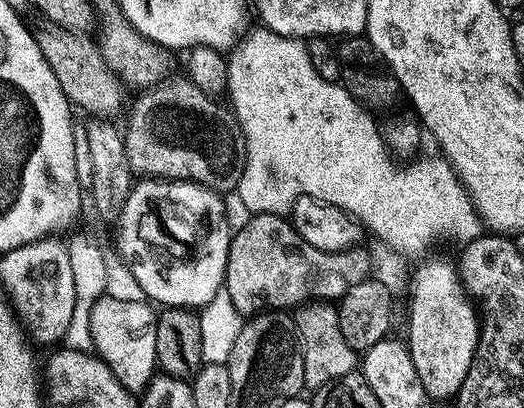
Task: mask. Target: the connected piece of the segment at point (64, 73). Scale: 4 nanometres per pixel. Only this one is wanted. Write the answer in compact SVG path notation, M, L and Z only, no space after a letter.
M43 18L41 22L34 31L34 39L40 45L44 61L48 61L52 73L56 73L67 99L75 108L83 107L86 111L92 111L90 113L94 115L114 117L122 107L124 85L110 71L97 42L93 38L90 40L89 34L70 31L69 28L61 27L50 19Z

